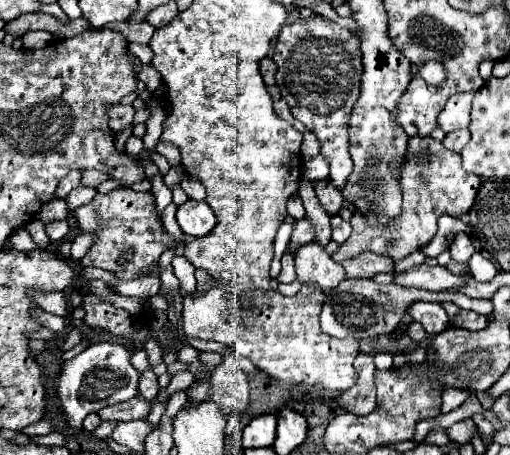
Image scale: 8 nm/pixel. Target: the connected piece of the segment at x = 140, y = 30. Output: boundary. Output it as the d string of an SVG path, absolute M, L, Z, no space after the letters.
M114 22L107 24L104 28L115 30L123 33L128 42L137 42L141 44L149 44L155 28L148 22Z

